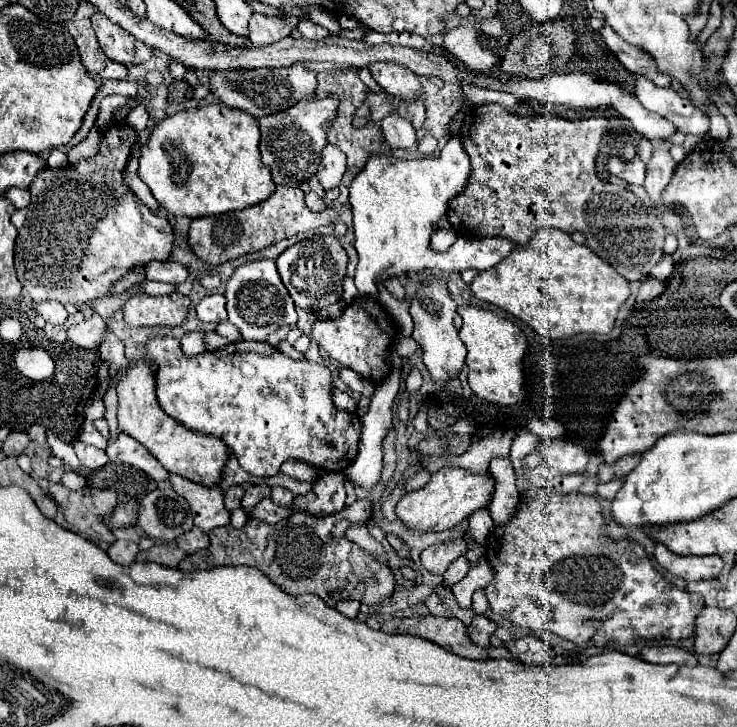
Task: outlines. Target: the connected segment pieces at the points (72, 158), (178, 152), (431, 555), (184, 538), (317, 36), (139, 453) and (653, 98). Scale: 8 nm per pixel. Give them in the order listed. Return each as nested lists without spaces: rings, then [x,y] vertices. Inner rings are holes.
[[[91,130],[89,132],[89,136],[83,140],[83,142],[79,142],[79,144],[75,144],[71,150],[69,150],[69,162],[73,164],[73,162],[79,162],[79,160],[83,160],[83,158],[89,158],[89,156],[93,156],[97,150],[99,150],[99,130]]]
[[[223,104],[189,108],[163,118],[141,150],[143,156],[139,158],[139,178],[153,192],[153,198],[159,202],[159,210],[169,212],[175,218],[187,216],[193,220],[199,216],[217,216],[223,212],[243,210],[267,200],[275,190],[271,170],[261,162],[257,120],[247,112],[227,108]]]
[[[461,538],[447,540],[447,542],[441,542],[441,544],[433,544],[433,546],[429,546],[421,552],[421,564],[431,574],[445,574],[449,564],[457,556],[465,554],[465,550],[467,550],[467,544]]]
[[[191,528],[189,532],[185,532],[185,534],[181,534],[177,538],[177,546],[181,550],[185,550],[187,554],[191,554],[191,552],[207,548],[209,546],[209,536],[203,530],[199,530],[199,528]]]
[[[301,20],[291,36],[293,38],[307,38],[307,40],[323,40],[329,36],[329,32],[311,20]]]
[[[121,432],[115,440],[109,440],[109,446],[105,452],[111,462],[131,464],[143,470],[145,474],[149,474],[153,480],[165,480],[169,476],[169,472],[159,464],[159,460],[143,444],[139,444],[125,432]]]
[[[641,74],[635,76],[635,96],[651,112],[671,120],[683,134],[709,132],[709,118],[689,100],[683,100],[673,88],[659,88]]]

